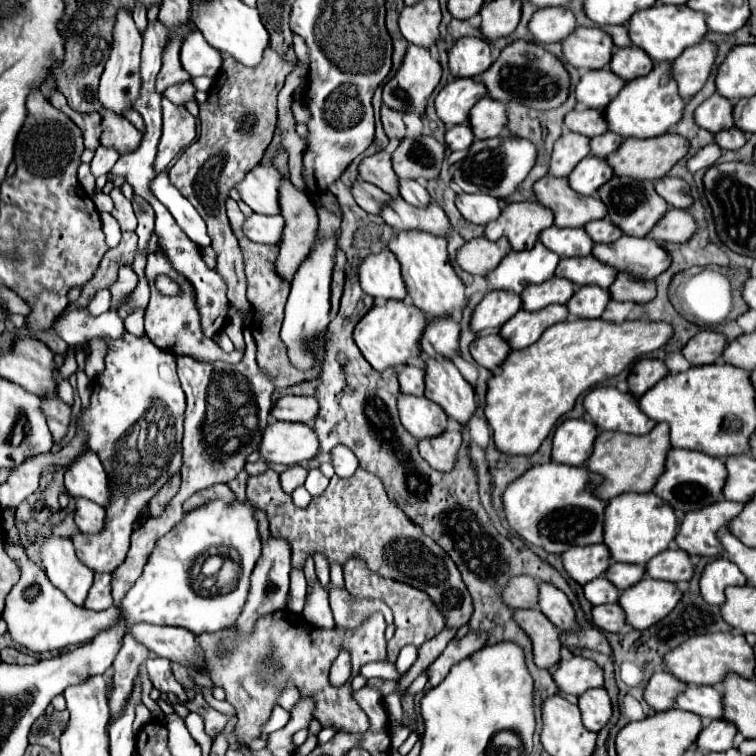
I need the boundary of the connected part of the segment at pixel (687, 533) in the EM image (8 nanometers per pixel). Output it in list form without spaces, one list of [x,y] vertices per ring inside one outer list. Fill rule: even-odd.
[[[719,501],[683,517],[675,543],[689,555],[719,555],[721,543],[717,533],[727,529],[731,519],[743,511],[743,503]]]

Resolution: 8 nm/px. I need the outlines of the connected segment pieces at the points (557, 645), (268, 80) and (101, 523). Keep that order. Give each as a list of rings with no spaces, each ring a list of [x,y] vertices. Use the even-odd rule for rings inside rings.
[[[539,609],[515,611],[515,621],[533,641],[533,659],[541,669],[555,671],[561,661],[561,639],[557,627]]]
[[[267,47],[263,63],[253,69],[227,55],[223,59],[221,71],[217,73],[209,89],[209,99],[199,105],[199,141],[191,143],[177,159],[177,163],[169,169],[171,183],[185,199],[191,201],[191,205],[207,223],[209,237],[213,239],[213,249],[217,251],[217,271],[227,281],[229,303],[243,317],[243,327],[249,313],[249,301],[245,297],[247,281],[243,275],[241,249],[225,213],[225,199],[229,197],[229,191],[237,183],[241,183],[243,177],[259,163],[265,147],[271,143],[277,123],[277,95],[291,71],[293,65],[285,63],[281,55],[275,53],[271,47]]]
[[[75,499],[75,523],[81,533],[99,533],[105,527],[105,509],[93,501]]]

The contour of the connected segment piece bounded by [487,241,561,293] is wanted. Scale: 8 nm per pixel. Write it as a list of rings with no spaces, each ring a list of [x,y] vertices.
[[[541,241],[529,251],[511,251],[495,271],[487,275],[493,289],[521,293],[527,285],[537,285],[555,275],[561,257],[549,251]]]

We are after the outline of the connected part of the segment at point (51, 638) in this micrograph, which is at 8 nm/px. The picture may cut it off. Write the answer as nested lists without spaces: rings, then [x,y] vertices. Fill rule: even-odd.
[[[27,555],[17,557],[21,561],[21,577],[15,583],[15,587],[11,589],[11,593],[5,599],[5,609],[3,609],[3,619],[7,623],[7,633],[11,635],[11,639],[33,651],[33,653],[45,653],[45,651],[59,651],[65,649],[69,645],[81,645],[85,641],[91,641],[99,631],[111,627],[113,623],[119,621],[119,609],[117,607],[109,607],[105,611],[87,611],[81,607],[75,607],[73,603],[69,603],[69,599],[47,579],[45,571],[35,565]],[[37,583],[39,585],[39,595],[33,601],[27,601],[23,591]]]

